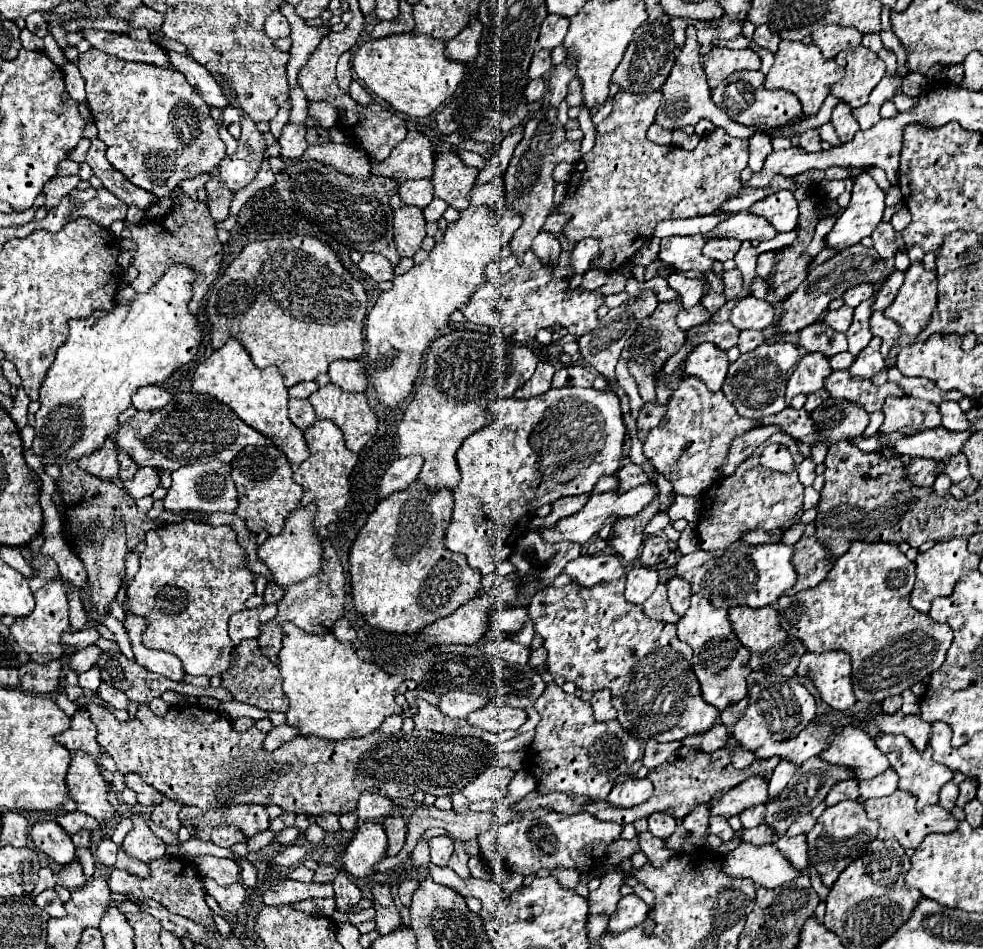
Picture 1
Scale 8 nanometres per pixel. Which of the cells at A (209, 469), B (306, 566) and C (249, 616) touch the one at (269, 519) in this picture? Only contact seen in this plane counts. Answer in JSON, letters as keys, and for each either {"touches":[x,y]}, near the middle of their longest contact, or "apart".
{"A":{"touches":[235,485]},"B":{"touches":[284,523]},"C":"apart"}

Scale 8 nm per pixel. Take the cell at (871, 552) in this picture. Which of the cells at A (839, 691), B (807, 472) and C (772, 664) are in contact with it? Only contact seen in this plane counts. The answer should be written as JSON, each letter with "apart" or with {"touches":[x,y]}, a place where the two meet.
{"A":{"touches":[850,665]},"B":"apart","C":{"touches":[787,631]}}

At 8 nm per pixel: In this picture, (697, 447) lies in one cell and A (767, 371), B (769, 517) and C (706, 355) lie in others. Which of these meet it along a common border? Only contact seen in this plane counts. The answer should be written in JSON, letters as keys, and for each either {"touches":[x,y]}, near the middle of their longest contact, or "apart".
{"A":{"touches":[735,407]},"B":{"touches":[710,486]},"C":{"touches":[703,382]}}

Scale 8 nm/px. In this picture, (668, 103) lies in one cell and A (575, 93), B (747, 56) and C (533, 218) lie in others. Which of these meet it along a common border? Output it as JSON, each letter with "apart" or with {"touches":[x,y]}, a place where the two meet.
{"A":"apart","B":{"touches":[704,70]},"C":"apart"}

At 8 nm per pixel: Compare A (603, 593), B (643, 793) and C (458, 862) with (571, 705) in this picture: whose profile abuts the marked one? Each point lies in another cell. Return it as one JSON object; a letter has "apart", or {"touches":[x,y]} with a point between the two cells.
{"A":{"touches":[630,732]},"B":{"touches":[610,791]},"C":"apart"}

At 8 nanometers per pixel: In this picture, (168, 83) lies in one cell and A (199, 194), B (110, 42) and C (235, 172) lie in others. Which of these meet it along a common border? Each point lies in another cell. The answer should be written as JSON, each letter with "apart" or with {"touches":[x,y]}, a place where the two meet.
{"A":{"touches":[193,176]},"B":{"touches":[130,60]},"C":{"touches":[220,162]}}

